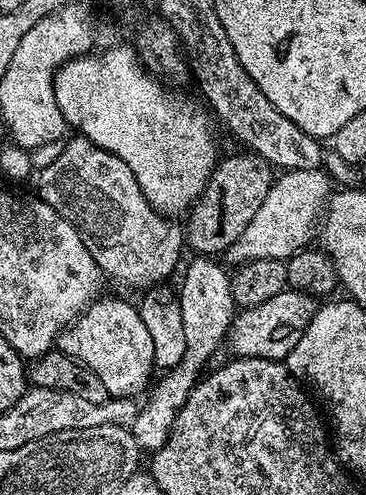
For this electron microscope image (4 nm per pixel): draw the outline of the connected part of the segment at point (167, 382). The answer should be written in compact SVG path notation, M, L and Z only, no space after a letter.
M197 255L196 260L188 264L184 272L184 281L178 287L178 299L182 310L182 335L186 338L186 354L182 354L182 362L178 366L167 369L160 381L155 381L148 401L139 407L130 431L134 442L141 453L154 454L162 446L166 446L166 438L170 438L170 430L186 402L186 398L195 390L202 379L204 366L212 354L225 343L228 327L238 309L232 297L232 278L223 263L215 259Z

